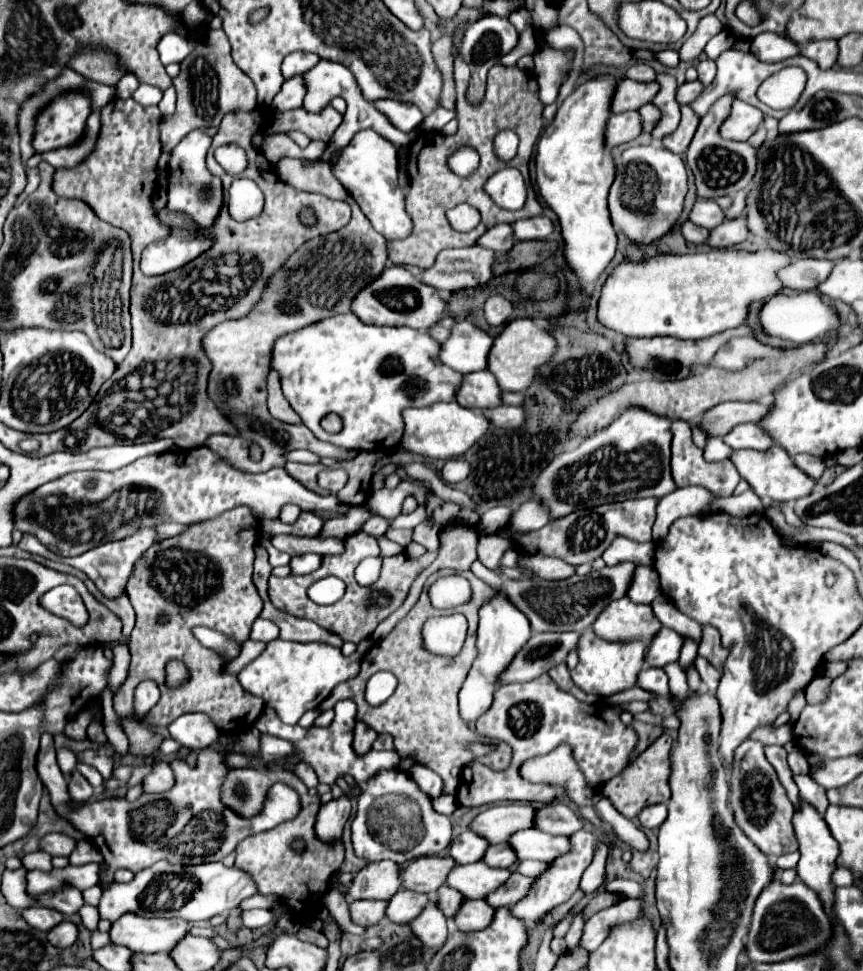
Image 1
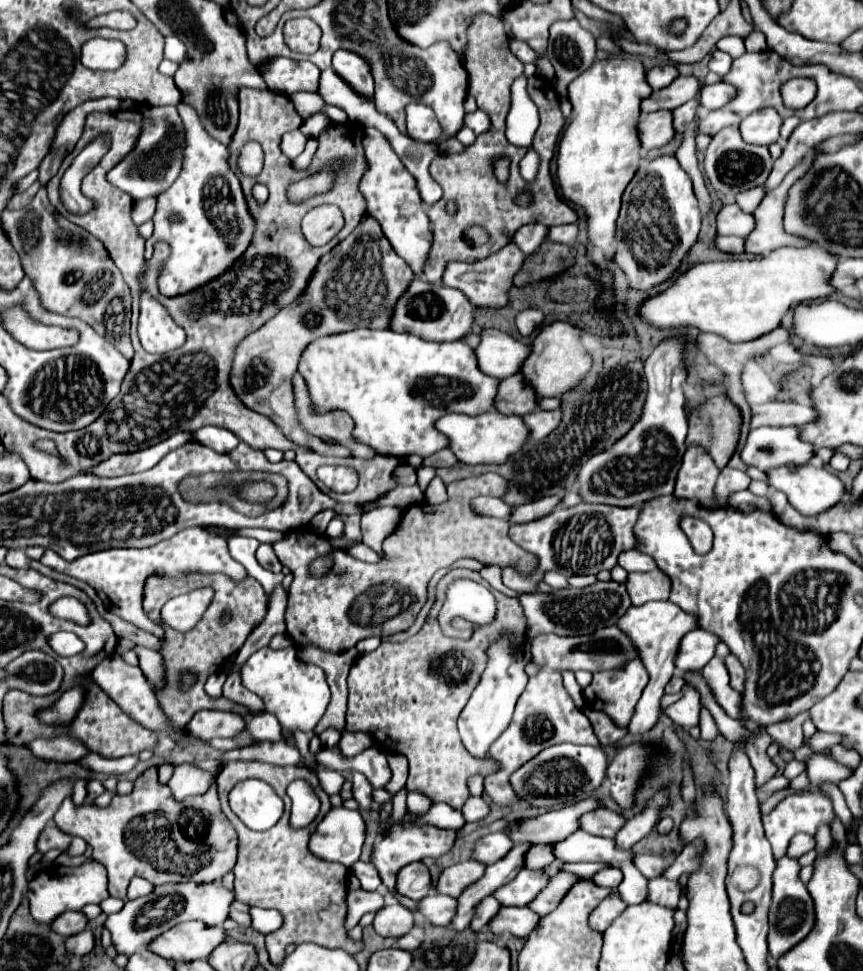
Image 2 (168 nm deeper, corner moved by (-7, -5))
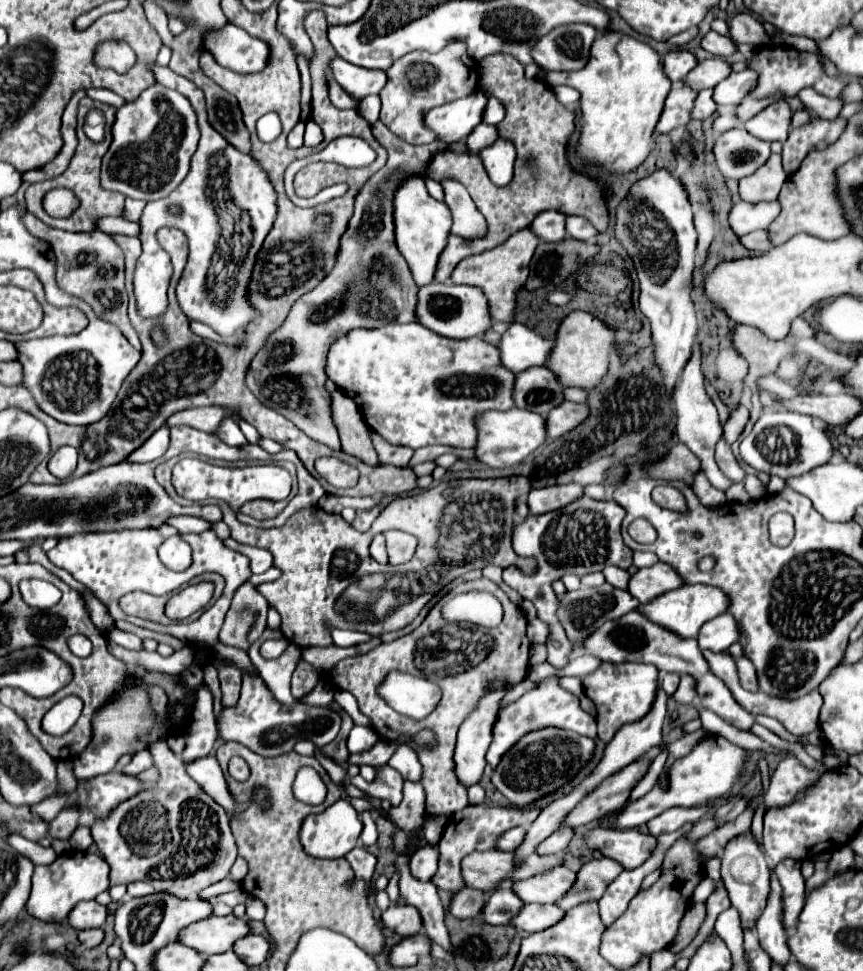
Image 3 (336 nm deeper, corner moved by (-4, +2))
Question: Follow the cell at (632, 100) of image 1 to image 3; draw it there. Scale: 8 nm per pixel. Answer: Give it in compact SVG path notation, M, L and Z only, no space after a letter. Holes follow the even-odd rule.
M710 58L710 60L698 62L696 68L692 68L688 76L682 80L682 84L692 88L694 92L700 92L704 88L714 88L728 74L730 74L728 62L724 62L722 58Z

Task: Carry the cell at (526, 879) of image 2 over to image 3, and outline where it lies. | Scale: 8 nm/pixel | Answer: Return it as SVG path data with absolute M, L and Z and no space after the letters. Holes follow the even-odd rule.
M554 866L542 874L536 874L526 880L512 882L512 890L524 902L538 902L538 904L554 904L574 880L574 872L566 866Z

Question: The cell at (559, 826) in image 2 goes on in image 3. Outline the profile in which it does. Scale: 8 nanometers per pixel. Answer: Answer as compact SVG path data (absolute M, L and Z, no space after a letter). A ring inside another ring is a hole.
M636 760L622 768L620 772L608 776L598 788L594 788L586 798L582 798L572 812L564 818L562 826L568 828L580 828L584 824L590 824L592 820L614 812L616 808L624 806L630 798L632 788L644 778L650 762L648 760Z

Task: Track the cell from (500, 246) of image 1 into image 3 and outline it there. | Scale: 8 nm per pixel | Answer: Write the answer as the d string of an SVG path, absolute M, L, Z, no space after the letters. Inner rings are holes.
M544 210L530 224L530 230L542 242L560 242L566 236L566 232L564 232L564 220L566 220L564 214L556 212L556 210Z

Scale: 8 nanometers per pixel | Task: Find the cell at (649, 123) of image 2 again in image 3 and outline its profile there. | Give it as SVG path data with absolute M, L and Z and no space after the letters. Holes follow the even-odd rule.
M674 84L666 98L660 120L656 124L656 134L668 134L678 126L686 126L690 120L694 98L696 98L696 92L692 92L688 86Z

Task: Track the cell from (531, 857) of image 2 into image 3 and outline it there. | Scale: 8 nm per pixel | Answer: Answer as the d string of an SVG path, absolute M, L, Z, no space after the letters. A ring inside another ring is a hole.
M560 828L560 830L552 832L544 842L538 844L538 850L536 852L540 852L540 856L560 854L568 846L572 834L574 834L574 830L570 830L570 828Z

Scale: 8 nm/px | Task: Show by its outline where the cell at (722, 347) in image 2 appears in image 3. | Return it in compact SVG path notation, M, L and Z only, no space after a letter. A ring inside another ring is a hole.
M796 318L796 320L792 322L790 334L788 334L784 340L768 340L768 338L766 338L760 330L756 330L756 328L734 326L734 330L732 330L732 344L734 344L734 348L744 356L744 360L746 360L748 366L750 366L750 368L748 368L748 374L746 374L746 380L744 380L744 384L752 390L750 424L756 422L756 418L760 416L760 410L762 410L762 404L760 404L760 400L758 400L758 386L756 386L756 380L758 380L760 376L764 376L764 374L774 372L776 366L780 364L780 360L792 356L792 352L794 352L794 342L796 342L798 338L812 338L812 336L814 336L814 328L812 328L808 322L804 322L802 318Z

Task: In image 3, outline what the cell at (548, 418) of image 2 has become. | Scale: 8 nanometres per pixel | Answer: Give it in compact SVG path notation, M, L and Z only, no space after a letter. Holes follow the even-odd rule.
M562 402L546 416L546 436L558 438L564 432L570 432L576 424L580 424L580 420L584 420L584 416L588 416L588 408L584 408L584 404Z

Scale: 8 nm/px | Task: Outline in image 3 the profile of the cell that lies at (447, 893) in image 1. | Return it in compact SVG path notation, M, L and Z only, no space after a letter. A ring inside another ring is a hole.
M504 886L488 896L480 916L482 920L488 920L488 924L508 924L522 904L524 902L508 886Z

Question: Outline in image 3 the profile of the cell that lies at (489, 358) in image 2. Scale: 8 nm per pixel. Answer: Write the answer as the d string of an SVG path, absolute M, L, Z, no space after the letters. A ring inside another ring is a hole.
M514 322L502 334L496 348L500 352L500 362L516 374L530 366L542 366L552 350L552 344L554 340L548 340L536 334L532 328Z

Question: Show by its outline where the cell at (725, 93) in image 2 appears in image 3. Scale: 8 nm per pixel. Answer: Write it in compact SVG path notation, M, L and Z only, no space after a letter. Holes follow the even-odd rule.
M732 72L714 88L714 102L718 106L736 106L756 86L756 72Z

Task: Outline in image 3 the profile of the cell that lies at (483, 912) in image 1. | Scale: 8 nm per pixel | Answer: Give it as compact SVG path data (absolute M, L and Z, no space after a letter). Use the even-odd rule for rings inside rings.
M524 904L520 912L510 920L510 924L518 930L526 932L540 932L544 928L550 928L564 916L564 910L552 906L552 904Z

